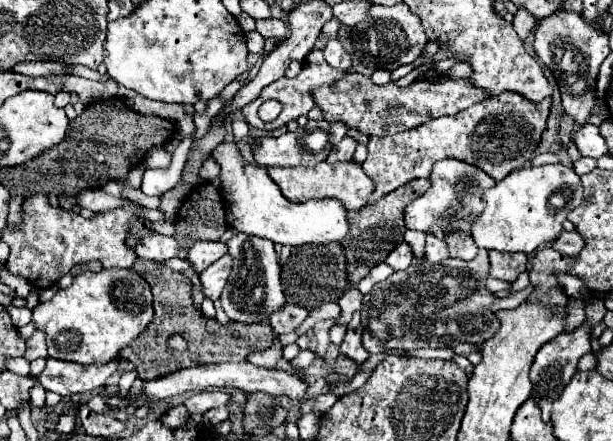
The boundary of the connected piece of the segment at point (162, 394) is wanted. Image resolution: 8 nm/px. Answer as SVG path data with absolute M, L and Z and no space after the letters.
M223 362L223 364L205 364L205 366L177 370L177 372L171 372L171 374L165 374L165 376L145 382L139 392L139 398L145 396L147 400L167 400L167 398L173 398L173 396L179 396L185 392L201 392L207 388L227 388L227 390L235 388L235 390L243 390L243 392L263 390L273 396L289 396L291 400L297 400L297 402L303 402L307 398L307 382L301 376L291 374L283 368L253 366L251 362L239 362L239 364Z

